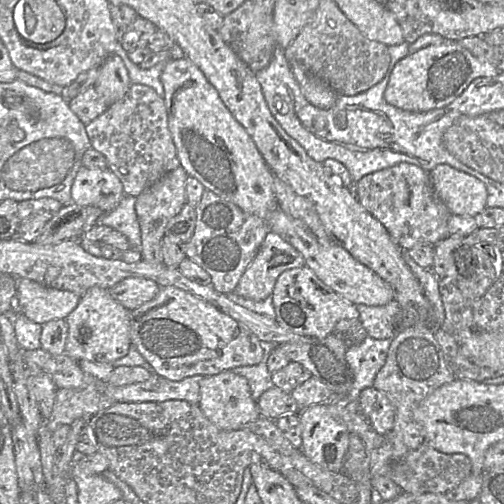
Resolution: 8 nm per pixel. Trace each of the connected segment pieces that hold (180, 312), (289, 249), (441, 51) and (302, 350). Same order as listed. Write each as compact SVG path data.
M162 286L150 301L130 311L131 341L154 372L172 381L191 376L213 376L241 366L257 365L265 353L265 344L247 327L211 303L175 286Z
M270 230L234 292L255 301L264 300L271 296L282 272L303 265L301 253Z
M445 40L400 59L392 69L384 91L387 103L412 112L426 112L444 107L455 100L476 78L493 77L499 71L489 62L478 59L457 41Z
M336 334L276 345L290 362L300 363L336 397L346 397L352 393L353 375L346 361L348 346Z

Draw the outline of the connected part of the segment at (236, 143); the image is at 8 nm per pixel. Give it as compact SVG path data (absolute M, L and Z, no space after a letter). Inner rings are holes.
M186 56L169 60L161 81L168 127L177 149L179 165L207 190L227 199L243 211L267 219L275 207L274 174L255 142L222 101L201 69Z

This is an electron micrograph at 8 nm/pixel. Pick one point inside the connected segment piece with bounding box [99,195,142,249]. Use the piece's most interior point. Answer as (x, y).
(123, 218)

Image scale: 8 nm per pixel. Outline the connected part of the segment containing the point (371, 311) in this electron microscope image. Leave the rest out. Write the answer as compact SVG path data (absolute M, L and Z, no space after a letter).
M393 299L384 305L356 305L366 334L375 339L392 339L396 334L396 318L400 312L399 303Z

